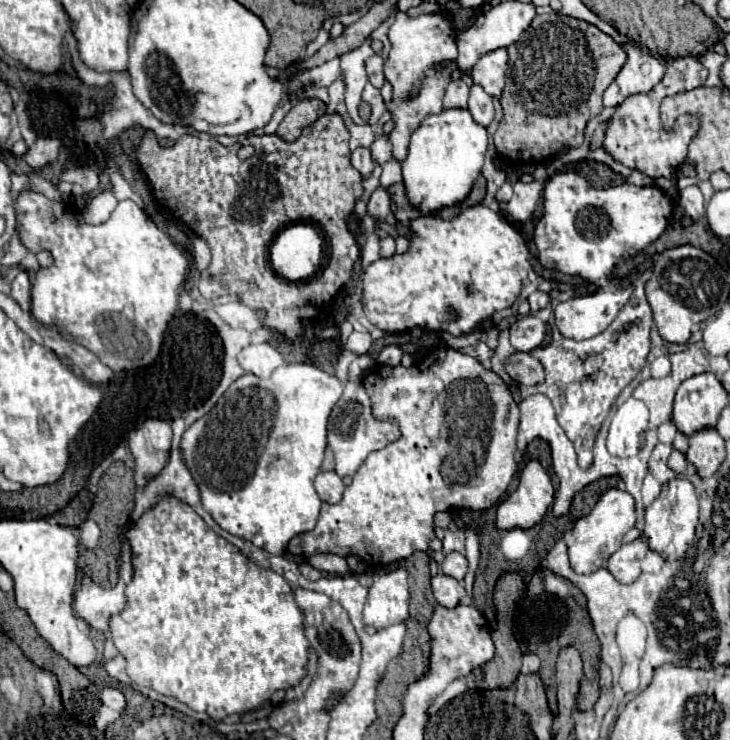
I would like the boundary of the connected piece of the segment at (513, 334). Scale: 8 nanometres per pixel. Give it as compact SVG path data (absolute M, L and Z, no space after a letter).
M532 314L520 316L510 326L510 342L520 352L532 352L542 344L544 336L546 336L546 324Z

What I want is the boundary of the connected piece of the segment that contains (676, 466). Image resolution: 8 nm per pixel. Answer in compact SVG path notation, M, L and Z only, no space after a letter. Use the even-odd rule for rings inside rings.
M672 450L670 458L668 458L668 466L670 466L674 472L682 474L682 472L686 470L686 466L688 466L688 460L686 460L686 456L684 456L682 452L678 452L678 450Z

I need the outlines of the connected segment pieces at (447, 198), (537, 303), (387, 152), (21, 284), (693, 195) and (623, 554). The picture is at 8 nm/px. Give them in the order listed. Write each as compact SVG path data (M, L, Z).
M448 108L440 114L426 116L410 138L408 158L402 162L406 194L412 206L432 212L462 202L480 176L484 154L488 148L488 132L474 122L468 108Z
M536 290L536 292L528 298L528 302L530 302L530 306L532 306L532 312L538 312L538 310L542 310L542 308L548 306L550 296L544 294L544 292L538 292L538 290Z
M378 136L374 140L374 144L370 146L370 150L372 150L372 158L380 164L392 160L392 144L390 144L388 136Z
M20 272L14 280L12 280L12 292L10 296L20 304L20 308L24 312L30 312L30 304L32 304L32 298L30 298L30 280L28 280L28 274L26 272Z
M688 186L680 192L680 202L678 202L686 216L690 218L700 218L704 216L704 198L702 198L702 192L698 186Z
M634 540L630 544L620 546L610 558L608 558L608 572L622 584L632 584L640 576L640 560L646 554L644 540Z

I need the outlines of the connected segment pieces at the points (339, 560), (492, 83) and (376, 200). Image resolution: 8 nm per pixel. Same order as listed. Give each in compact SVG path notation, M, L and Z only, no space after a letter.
M316 554L314 558L306 560L310 566L314 566L320 572L328 574L348 574L348 564L342 556L336 554Z
M506 48L492 50L484 54L472 68L472 80L480 84L490 96L500 96L504 88L504 76L508 66Z
M378 186L374 190L374 194L368 202L368 214L372 214L376 220L382 220L382 222L388 222L388 224L396 222L392 208L390 208L390 192L384 186Z

